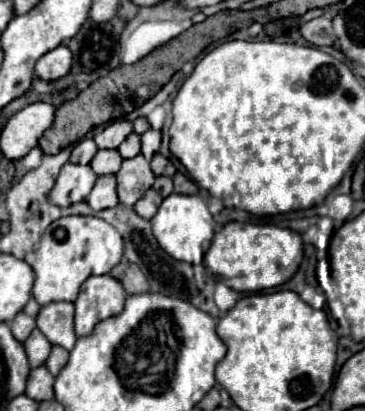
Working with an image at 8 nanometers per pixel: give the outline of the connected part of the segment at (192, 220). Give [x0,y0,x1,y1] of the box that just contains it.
[150,193,216,265]

